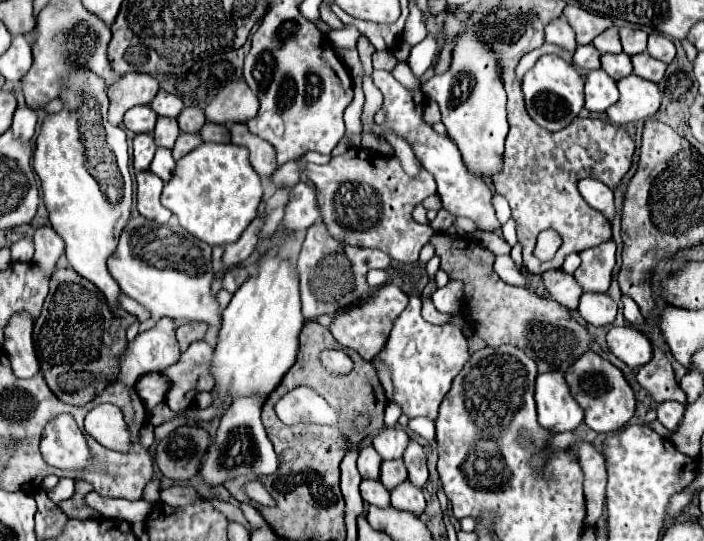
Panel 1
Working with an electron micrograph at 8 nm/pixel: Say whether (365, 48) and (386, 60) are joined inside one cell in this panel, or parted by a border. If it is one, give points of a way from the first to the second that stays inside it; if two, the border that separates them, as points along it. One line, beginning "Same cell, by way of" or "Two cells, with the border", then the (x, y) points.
Two cells, with the border (374, 70), (372, 58), (375, 51), (377, 51)

